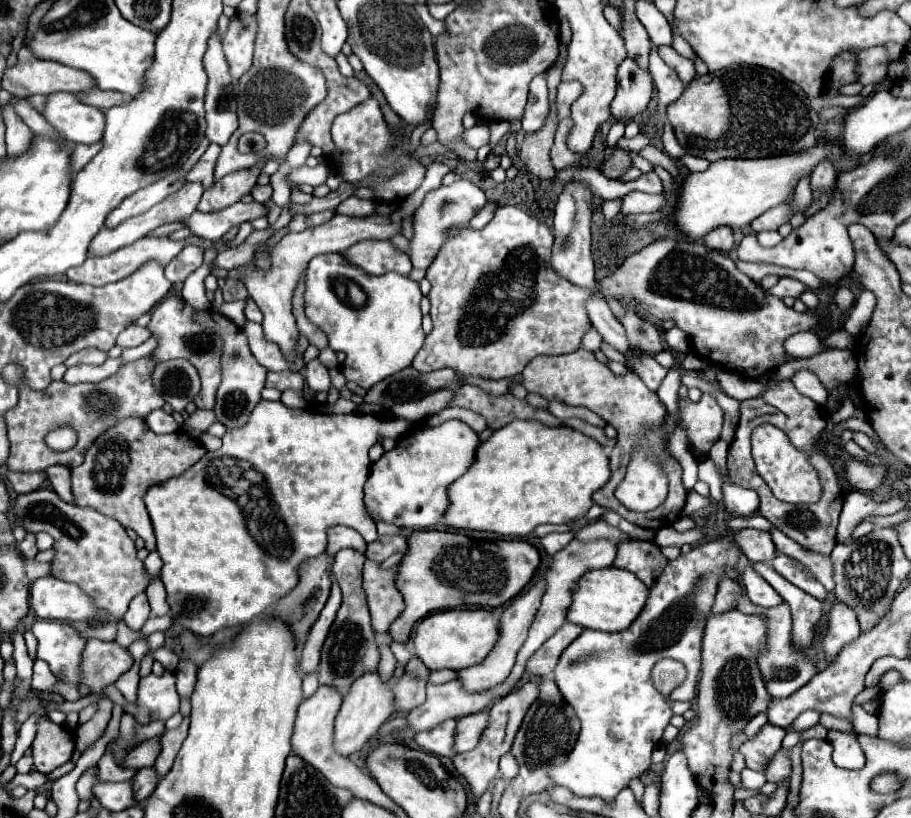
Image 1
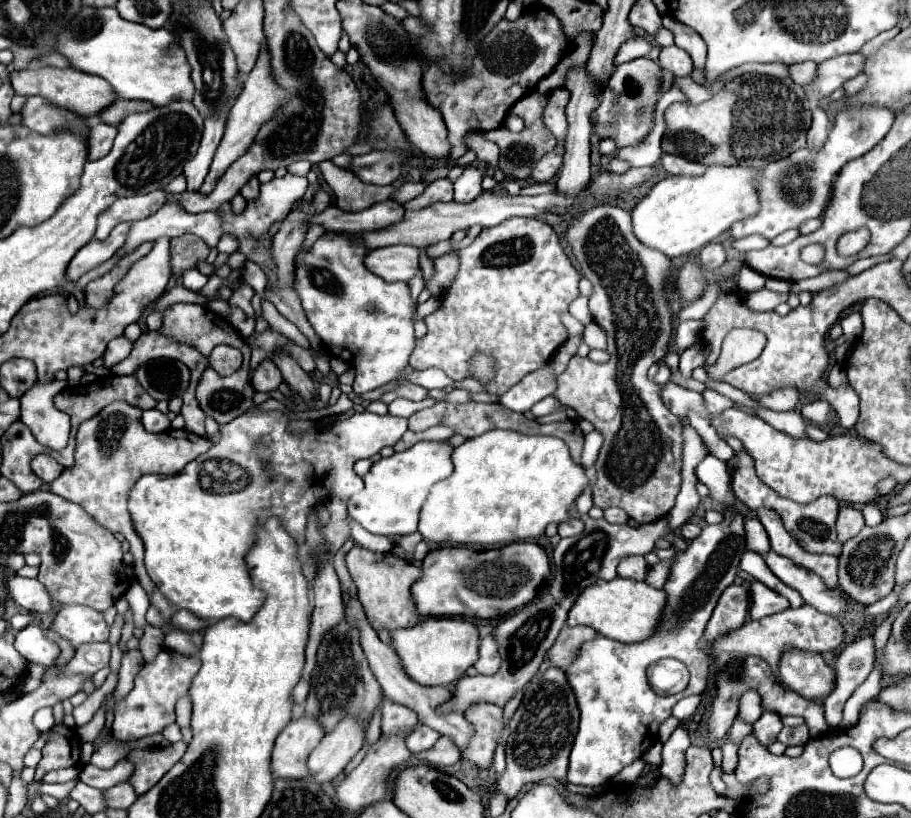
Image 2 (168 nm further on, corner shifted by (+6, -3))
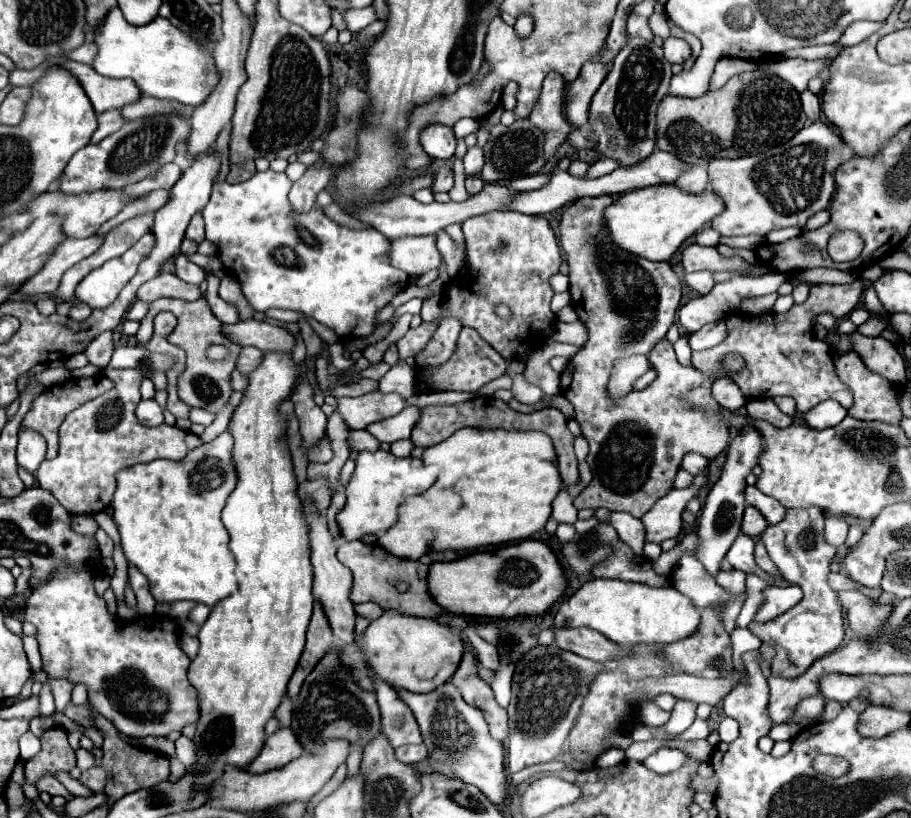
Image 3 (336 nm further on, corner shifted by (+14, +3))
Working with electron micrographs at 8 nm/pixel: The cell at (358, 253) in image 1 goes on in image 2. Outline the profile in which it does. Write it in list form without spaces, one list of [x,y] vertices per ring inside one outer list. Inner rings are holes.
[[[387,246],[371,250],[365,258],[367,268],[387,282],[409,282],[419,272],[419,248]]]

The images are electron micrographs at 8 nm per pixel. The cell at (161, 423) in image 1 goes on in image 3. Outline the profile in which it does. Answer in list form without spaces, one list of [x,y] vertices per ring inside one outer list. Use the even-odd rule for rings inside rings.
[[[141,400],[137,406],[137,418],[143,426],[163,424],[163,410],[155,400]]]

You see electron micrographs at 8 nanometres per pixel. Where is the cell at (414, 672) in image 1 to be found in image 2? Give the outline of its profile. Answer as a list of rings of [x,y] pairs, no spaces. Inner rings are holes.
[[[389,704],[381,706],[381,736],[407,734],[417,726],[417,714],[405,706]]]

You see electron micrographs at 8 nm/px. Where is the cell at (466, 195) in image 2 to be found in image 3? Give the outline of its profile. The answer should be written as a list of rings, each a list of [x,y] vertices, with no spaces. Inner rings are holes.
[[[477,146],[469,148],[465,158],[463,158],[463,164],[465,164],[465,174],[467,176],[481,174],[481,170],[483,170],[483,150],[477,148]]]

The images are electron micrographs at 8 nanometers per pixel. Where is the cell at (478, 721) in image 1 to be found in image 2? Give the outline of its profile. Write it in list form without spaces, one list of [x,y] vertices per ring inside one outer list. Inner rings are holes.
[[[441,736],[439,742],[435,742],[435,746],[431,750],[423,750],[421,754],[417,754],[417,758],[429,766],[451,766],[459,760],[459,750],[455,748],[455,744]]]

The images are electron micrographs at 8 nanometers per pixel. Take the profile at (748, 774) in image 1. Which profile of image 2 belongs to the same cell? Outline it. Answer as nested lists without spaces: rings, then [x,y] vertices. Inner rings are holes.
[[[727,740],[723,746],[723,772],[733,772],[735,770],[735,766],[737,766],[737,750],[739,750],[739,744],[735,744],[735,742],[731,742],[731,740]]]

